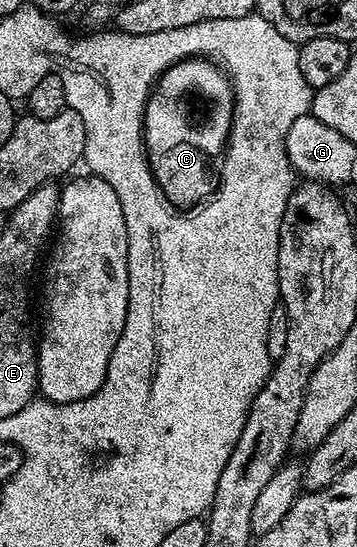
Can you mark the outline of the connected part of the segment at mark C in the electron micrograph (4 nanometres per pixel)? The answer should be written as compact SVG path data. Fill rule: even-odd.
M191 57L173 63L167 71L158 76L150 96L146 98L146 108L142 114L142 141L146 145L146 161L156 185L172 206L179 209L193 209L206 202L218 189L220 168L226 154L226 144L230 137L230 124L234 118L234 85L230 76L217 62L205 57ZM186 95L199 95L206 99L210 112L206 119L193 123L186 114L190 107Z

